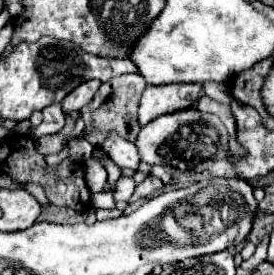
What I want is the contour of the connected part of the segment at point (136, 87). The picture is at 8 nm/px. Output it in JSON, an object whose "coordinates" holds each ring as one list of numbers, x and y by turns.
{"coordinates":[[123,74,117,76,105,84,101,84,101,88,97,90,97,94,93,96,93,100,81,108,81,118,85,120,85,130,83,136,85,140,89,140,93,146,101,148,103,140,113,132,117,132,119,136,123,136,125,140,135,142,139,136,139,122,137,122,137,108,139,108,139,96,143,94,143,90,147,88,147,82,143,80,143,76,139,74]]}

